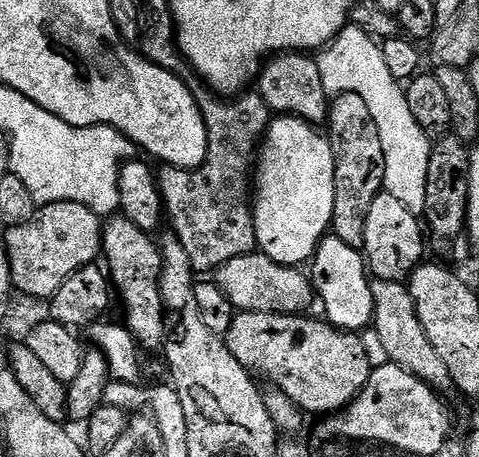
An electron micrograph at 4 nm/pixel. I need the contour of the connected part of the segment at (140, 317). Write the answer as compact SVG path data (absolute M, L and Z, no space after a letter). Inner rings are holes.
M115 214L105 221L102 230L102 256L113 291L122 299L126 311L124 323L143 349L150 350L163 343L166 336L166 313L162 310L158 275L162 269L162 253L155 237L140 230L131 220Z

